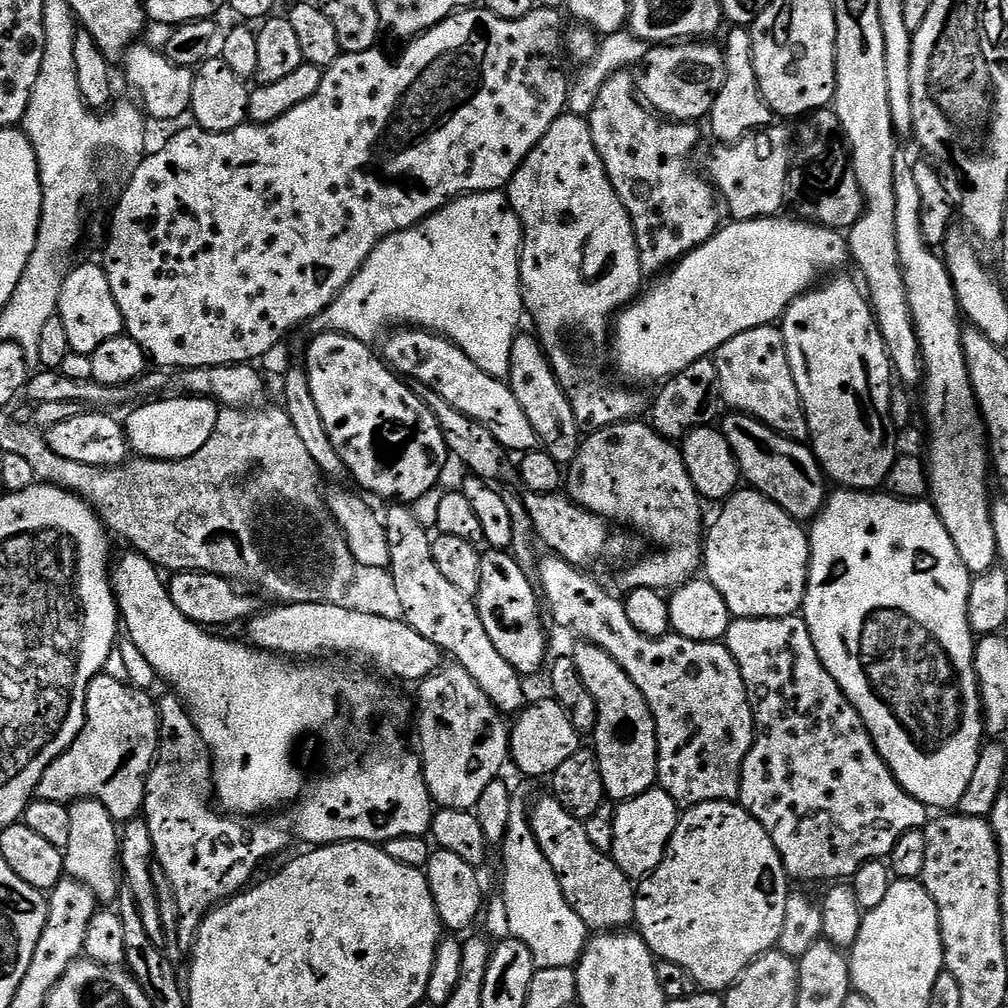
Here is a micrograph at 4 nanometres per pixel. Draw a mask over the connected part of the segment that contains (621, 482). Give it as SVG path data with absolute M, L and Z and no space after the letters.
M640 423L612 424L609 428L598 428L585 435L578 454L567 469L566 492L574 503L581 504L586 511L609 522L617 520L620 523L617 525L627 526L629 529L637 528L632 530L641 537L649 536L658 547L664 548L653 556L645 555L631 566L625 567L628 568L624 572L625 589L675 590L693 579L702 568L702 528L700 532L702 498L696 492L694 482L690 482L690 474L684 465L683 451L673 441L658 435L651 423Z

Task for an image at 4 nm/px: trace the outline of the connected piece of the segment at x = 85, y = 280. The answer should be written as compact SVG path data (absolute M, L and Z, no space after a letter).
M99 263L73 267L65 276L58 315L65 327L66 338L70 340L72 352L84 358L91 357L92 352L102 346L102 342L124 332L124 319L118 310L118 302L114 302L108 275Z

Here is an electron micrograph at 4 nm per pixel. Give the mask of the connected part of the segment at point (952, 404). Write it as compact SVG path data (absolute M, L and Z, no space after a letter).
M898 148L894 158L894 238L898 246L898 262L906 286L912 324L916 327L920 356L924 359L922 389L924 388L924 416L928 419L928 490L930 501L932 500L931 507L940 515L942 526L946 526L950 538L954 538L954 546L958 549L958 558L962 558L962 566L966 566L966 570L973 577L977 577L983 572L993 571L998 564L992 521L993 501L988 500L990 461L984 420L980 417L980 407L974 398L970 374L966 370L966 358L962 354L962 313L956 302L956 291L948 273L948 265L929 246L926 238L922 238L922 190L914 178L912 165L911 158L908 158L903 149Z

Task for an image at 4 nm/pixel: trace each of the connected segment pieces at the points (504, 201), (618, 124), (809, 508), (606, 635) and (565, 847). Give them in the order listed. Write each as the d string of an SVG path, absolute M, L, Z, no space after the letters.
M503 191L458 196L420 224L378 241L363 266L352 275L352 281L336 295L331 306L320 313L319 327L325 332L341 332L367 345L371 345L372 340L379 341L389 331L388 324L422 328L459 346L470 362L486 374L507 377L510 350L519 329L516 327L520 324L520 316L525 315L520 289L520 250L523 243L524 230Z
M631 71L616 72L612 75L607 82L602 86L602 90L598 90L598 98L594 102L592 111L588 113L588 125L590 126L590 134L594 138L594 146L598 150L598 154L604 163L606 174L610 178L610 182L614 186L614 190L618 194L618 198L622 198L622 202L626 206L626 210L632 219L632 229L636 235L636 245L638 246L638 254L640 255L640 271L641 273L648 274L648 272L656 272L660 274L665 271L669 266L675 265L684 256L692 252L698 246L702 246L711 236L715 236L718 229L721 227L722 219L720 220L720 212L722 216L722 208L718 203L718 193L711 183L703 175L699 176L684 159L695 150L700 144L700 132L695 123L692 122L677 122L675 120L667 119L651 110L649 110L638 99L636 90L636 81Z
M728 414L722 420L718 427L726 442L730 442L730 450L734 450L741 477L756 491L782 506L782 510L794 519L801 522L815 520L824 508L826 477L811 447L807 443L779 436L772 428L758 423L753 416Z
M544 554L538 560L539 570L538 588L547 611L548 608L552 611L553 622L580 636L576 638L581 641L606 650L606 654L626 670L642 698L646 698L646 706L656 727L656 778L659 787L670 794L677 809L687 810L715 800L739 801L740 775L746 754L756 737L756 723L738 662L734 662L728 645L723 642L694 642L675 634L650 638L630 626L623 599L619 595L611 596L594 577L584 573L587 571L583 567L566 562L555 554Z
M545 794L536 805L531 805L530 819L534 838L550 862L550 870L562 886L568 905L582 918L590 930L603 934L624 930L636 919L636 889L627 874L612 861L611 855L598 851L586 838L584 821L574 818L556 797Z

